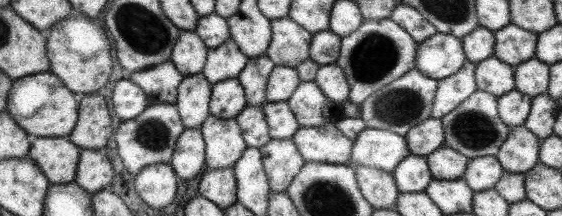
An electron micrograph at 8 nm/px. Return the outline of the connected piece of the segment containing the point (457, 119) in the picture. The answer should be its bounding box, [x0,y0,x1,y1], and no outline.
[440,89,509,158]

